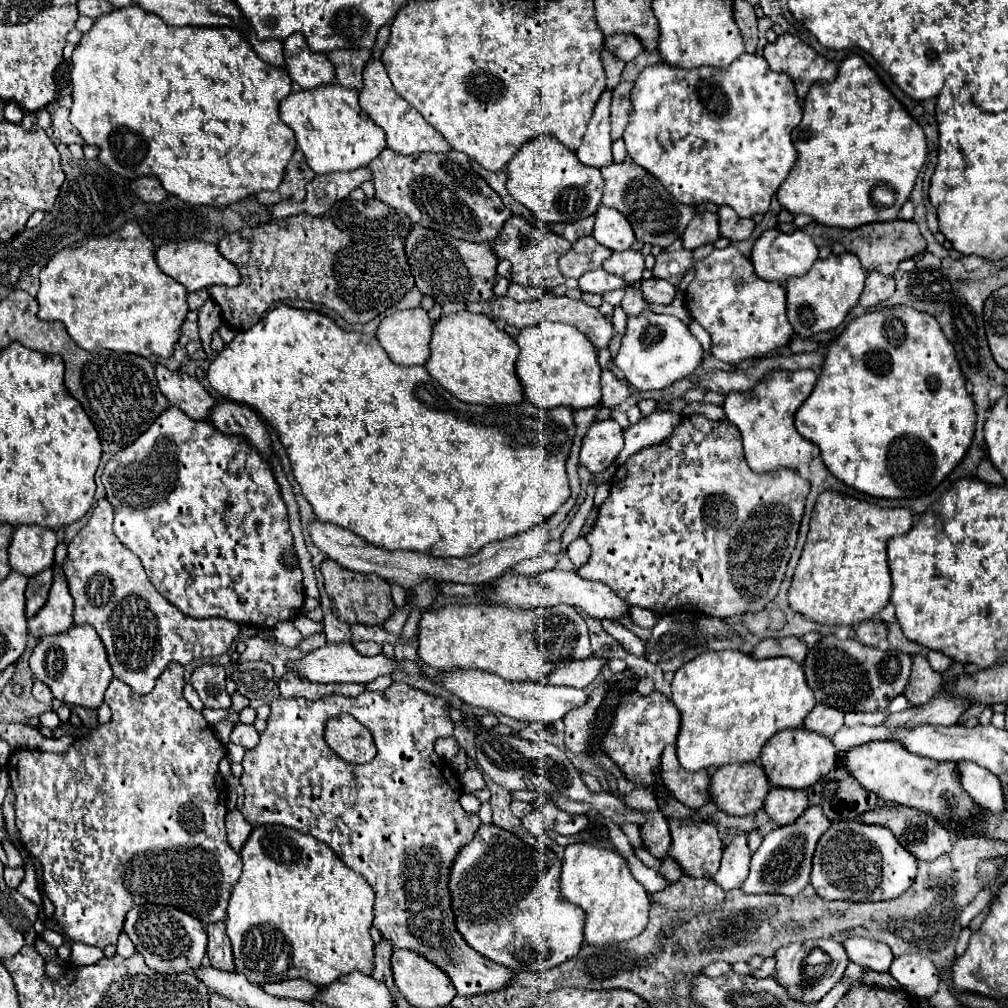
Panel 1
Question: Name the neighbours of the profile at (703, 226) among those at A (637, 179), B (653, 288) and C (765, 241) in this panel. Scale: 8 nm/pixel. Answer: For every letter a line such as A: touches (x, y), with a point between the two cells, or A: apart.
A: touches (687, 225)
B: apart
C: apart

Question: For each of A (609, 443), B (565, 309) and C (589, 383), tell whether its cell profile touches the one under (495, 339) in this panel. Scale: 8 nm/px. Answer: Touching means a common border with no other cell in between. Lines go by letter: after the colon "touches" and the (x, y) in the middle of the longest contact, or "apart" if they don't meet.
A: apart
B: touches (493, 319)
C: touches (516, 370)

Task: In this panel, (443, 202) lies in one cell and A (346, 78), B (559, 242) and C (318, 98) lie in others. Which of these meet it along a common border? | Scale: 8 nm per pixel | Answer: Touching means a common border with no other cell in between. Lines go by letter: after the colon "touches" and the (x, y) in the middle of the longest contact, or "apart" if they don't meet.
A: apart
B: touches (502, 228)
C: touches (376, 156)

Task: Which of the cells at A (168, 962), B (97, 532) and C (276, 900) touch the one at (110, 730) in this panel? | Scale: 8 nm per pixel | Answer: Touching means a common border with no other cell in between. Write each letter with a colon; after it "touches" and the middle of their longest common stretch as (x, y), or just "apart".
A: touches (163, 904)
B: touches (155, 681)
C: touches (234, 885)

